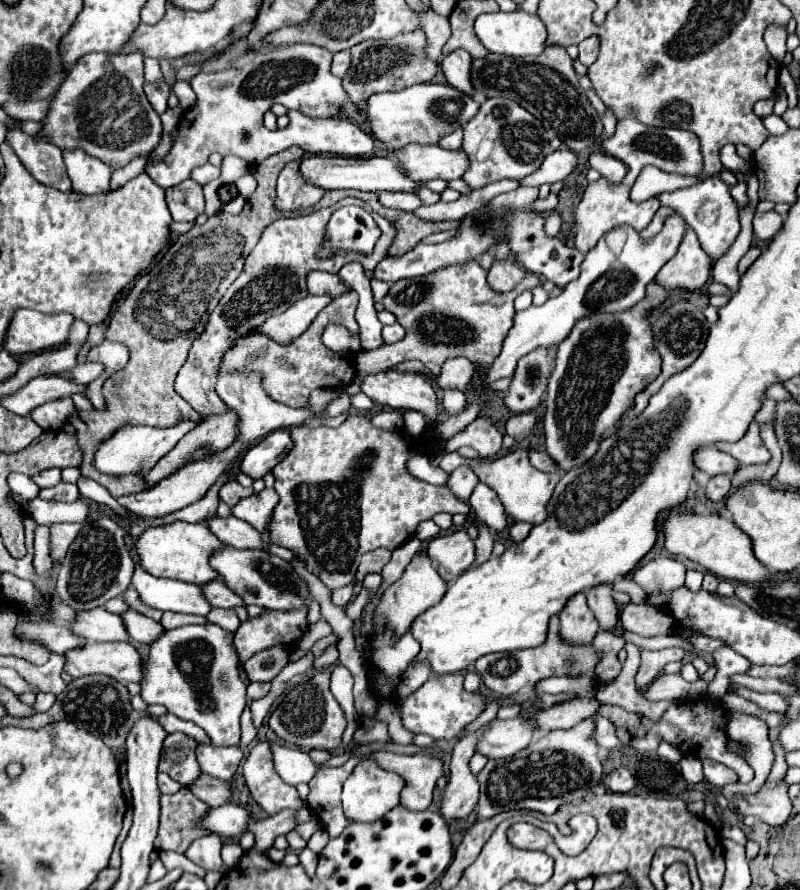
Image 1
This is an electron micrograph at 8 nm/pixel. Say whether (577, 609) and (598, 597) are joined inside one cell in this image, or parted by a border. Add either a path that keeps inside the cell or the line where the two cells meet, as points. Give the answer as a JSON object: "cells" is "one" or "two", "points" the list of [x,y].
{"cells":"two","points":[[586,594],[589,610],[592,610],[594,617],[596,617],[597,622],[599,623],[599,630]]}

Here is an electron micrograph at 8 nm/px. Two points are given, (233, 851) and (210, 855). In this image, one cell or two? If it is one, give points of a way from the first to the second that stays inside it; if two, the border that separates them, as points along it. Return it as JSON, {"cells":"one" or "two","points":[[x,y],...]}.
{"cells":"two","points":[[223,845],[221,850],[221,857],[223,863],[229,869]]}

